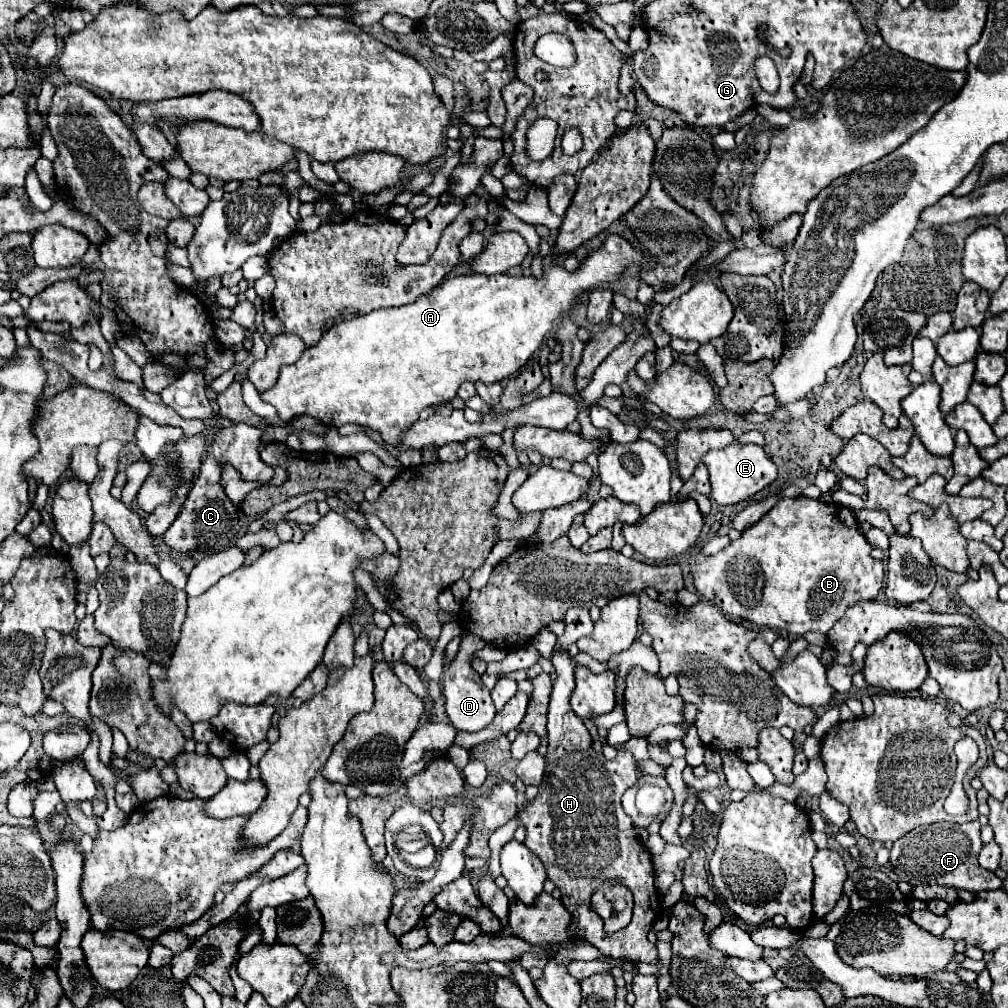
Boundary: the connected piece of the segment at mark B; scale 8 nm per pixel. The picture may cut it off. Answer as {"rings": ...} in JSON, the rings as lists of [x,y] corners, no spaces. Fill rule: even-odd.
{"rings":[[[798,496],[798,498],[782,498],[768,514],[764,514],[754,526],[746,528],[742,532],[742,536],[734,542],[730,542],[726,548],[722,548],[718,554],[706,558],[706,556],[694,556],[690,560],[690,568],[692,568],[692,576],[694,576],[694,586],[698,590],[698,594],[712,602],[716,608],[720,608],[726,616],[738,620],[748,620],[752,624],[758,624],[760,628],[770,628],[770,630],[776,630],[784,636],[802,636],[806,632],[822,632],[826,634],[832,624],[836,620],[840,620],[844,616],[844,610],[848,608],[848,602],[858,602],[858,600],[876,600],[880,588],[882,588],[882,582],[884,582],[884,564],[880,560],[874,560],[870,556],[872,552],[872,546],[866,542],[864,534],[860,532],[856,520],[854,520],[854,514],[850,508],[846,506],[840,506],[840,504],[824,504],[820,500],[812,500],[812,498],[804,498],[804,496]]]}

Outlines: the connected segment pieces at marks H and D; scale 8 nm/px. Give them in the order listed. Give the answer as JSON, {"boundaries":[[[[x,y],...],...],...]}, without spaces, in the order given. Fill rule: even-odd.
{"boundaries":[[[[554,648],[552,664],[556,668],[556,680],[548,710],[546,770],[542,784],[538,786],[538,796],[518,812],[518,818],[526,828],[524,844],[544,862],[548,878],[562,892],[564,906],[572,914],[572,932],[576,932],[576,938],[588,940],[604,956],[628,958],[634,964],[654,964],[658,958],[656,946],[646,938],[660,912],[652,856],[634,834],[632,818],[622,810],[620,804],[622,794],[644,778],[644,774],[640,772],[638,760],[630,750],[620,750],[614,760],[606,760],[604,754],[594,752],[586,724],[576,718],[570,708],[574,662],[568,656],[568,650]],[[608,876],[618,876],[618,880],[634,894],[634,918],[626,928],[614,934],[604,932],[602,918],[590,906],[596,886]]],[[[464,632],[460,650],[458,650],[456,658],[452,660],[452,664],[448,666],[448,670],[442,676],[442,684],[444,684],[444,692],[442,694],[446,696],[446,716],[448,716],[450,724],[456,730],[462,730],[462,732],[478,732],[478,730],[486,728],[494,720],[494,716],[496,716],[496,708],[494,708],[494,702],[490,698],[488,688],[482,686],[480,676],[470,666],[472,654],[476,650],[484,648],[484,646],[486,646],[486,642],[480,636]]]]}

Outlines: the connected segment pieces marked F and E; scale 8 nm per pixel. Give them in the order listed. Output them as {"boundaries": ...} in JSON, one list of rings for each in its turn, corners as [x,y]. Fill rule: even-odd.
{"boundaries":[[[[978,820],[966,824],[956,824],[956,822],[928,824],[928,826],[918,826],[916,830],[908,832],[906,836],[894,842],[890,850],[890,864],[896,878],[908,882],[910,886],[942,884],[970,892],[1002,888],[1002,880],[994,872],[984,870],[978,864],[980,848],[982,842],[980,842]]],[[[730,444],[730,446],[724,446],[720,450],[712,450],[708,452],[702,462],[708,466],[708,472],[710,472],[710,486],[712,486],[712,492],[710,492],[710,498],[716,500],[718,504],[738,504],[746,498],[750,498],[752,494],[760,492],[764,486],[768,486],[778,470],[776,470],[776,464],[766,456],[764,448],[756,446],[756,444]]]]}

